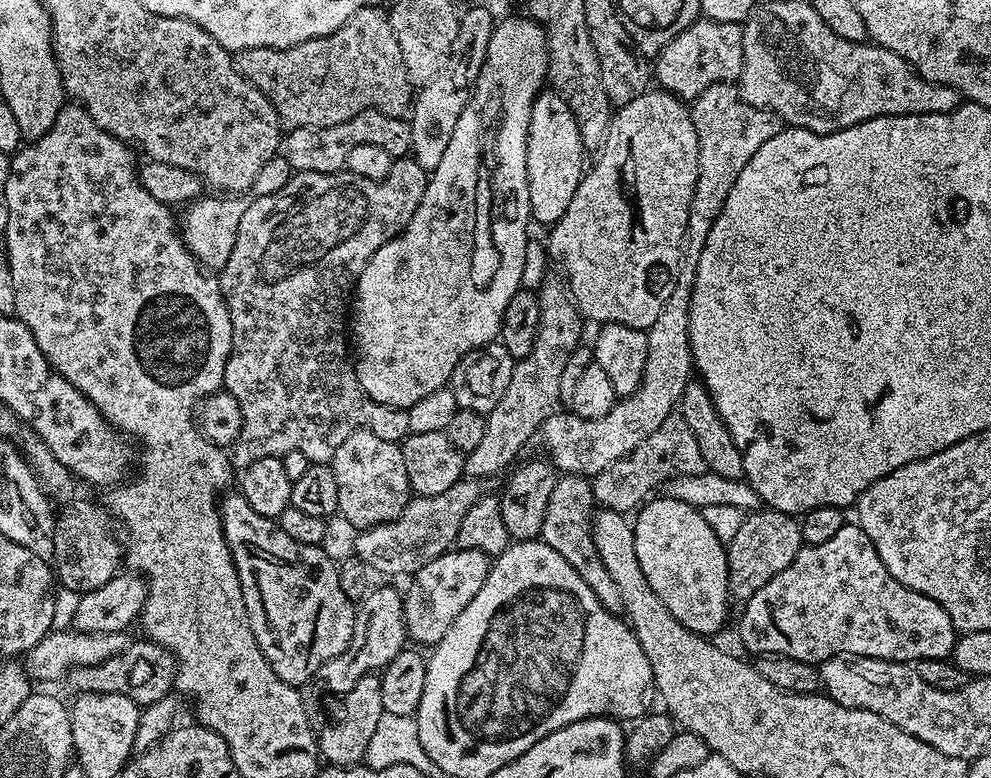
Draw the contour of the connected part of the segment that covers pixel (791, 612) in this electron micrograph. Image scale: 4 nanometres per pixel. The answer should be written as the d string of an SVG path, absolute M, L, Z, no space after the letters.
M845 522L830 542L801 547L794 562L790 562L782 574L774 574L774 578L743 605L741 612L744 613L740 616L740 640L750 651L798 658L798 662L817 666L835 656L865 656L897 662L946 660L951 657L958 639L950 614L946 614L934 598L902 586L902 582L882 566L874 544L855 522Z

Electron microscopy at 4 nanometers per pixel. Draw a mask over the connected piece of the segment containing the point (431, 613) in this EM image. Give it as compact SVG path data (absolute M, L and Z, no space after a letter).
M457 547L455 550L444 552L438 558L426 562L411 577L408 592L403 593L404 617L408 640L417 640L420 644L435 646L442 638L446 638L446 630L454 626L454 618L470 606L474 594L482 590L488 577L490 557L476 550L466 550Z

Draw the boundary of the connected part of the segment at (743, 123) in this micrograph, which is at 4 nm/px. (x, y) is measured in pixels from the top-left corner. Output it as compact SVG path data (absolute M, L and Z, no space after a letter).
M728 82L706 86L706 90L702 90L702 94L698 94L698 98L691 101L690 111L694 130L698 130L698 182L690 204L688 229L684 235L684 258L680 261L680 273L676 275L676 285L674 290L670 290L670 298L666 298L666 306L662 306L654 326L650 326L646 330L648 353L646 354L646 368L639 386L629 396L617 399L610 414L605 414L602 418L578 418L571 410L557 410L540 428L538 441L540 440L541 446L548 451L547 459L561 473L585 478L597 476L602 470L606 470L606 466L618 462L638 446L642 446L642 442L646 442L646 438L650 438L650 434L654 434L654 430L658 430L658 426L662 426L662 422L666 422L666 418L677 411L686 386L690 383L691 376L688 375L693 375L694 372L690 338L688 337L690 298L698 270L698 258L702 254L702 246L706 246L706 234L710 234L710 226L714 226L718 214L722 214L726 194L730 194L734 182L738 182L738 174L742 174L742 166L746 166L746 162L750 162L750 158L754 158L754 153L763 144L770 142L770 138L774 138L774 134L779 132L782 127L781 121L773 116L767 108L750 106L740 96L739 87Z

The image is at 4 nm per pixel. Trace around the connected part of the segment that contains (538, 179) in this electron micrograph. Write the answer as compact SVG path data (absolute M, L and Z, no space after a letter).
M541 91L532 107L526 150L531 219L535 223L537 220L540 224L551 226L560 221L562 214L566 214L566 206L570 206L580 178L586 171L584 155L586 149L582 136L578 134L578 124L574 122L564 99L554 91Z

